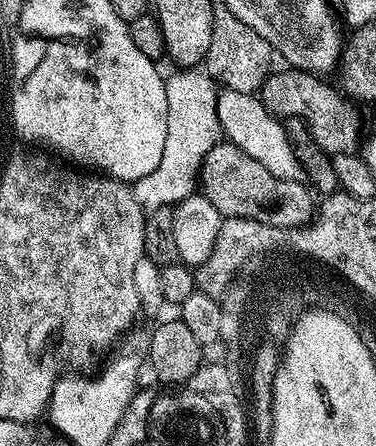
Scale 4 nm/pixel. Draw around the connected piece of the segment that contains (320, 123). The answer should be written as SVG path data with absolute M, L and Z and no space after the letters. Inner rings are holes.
M297 69L275 70L266 76L260 88L262 104L279 119L298 118L305 123L317 146L333 157L352 155L359 150L358 111L353 102L335 84L325 83L321 74ZM354 107L356 108L354 108Z

